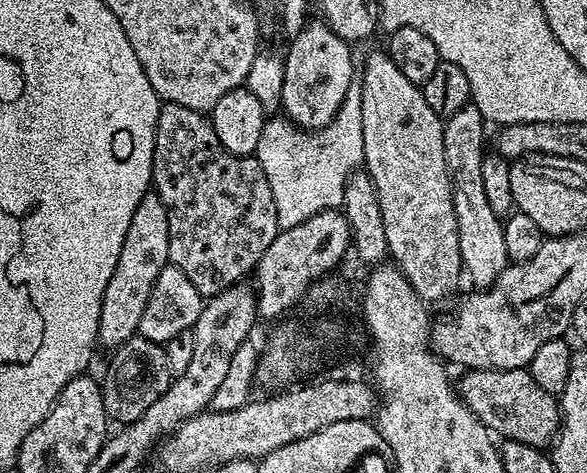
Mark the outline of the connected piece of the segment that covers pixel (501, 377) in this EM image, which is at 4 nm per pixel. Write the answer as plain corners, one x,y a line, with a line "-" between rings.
474,368
465,371
463,375
460,384
458,380
460,399
497,437
504,440
517,440
535,448
544,448
555,441
560,430
560,406
557,397
542,390
542,386
538,386
538,382
532,380
527,368
515,368
514,370
478,370

